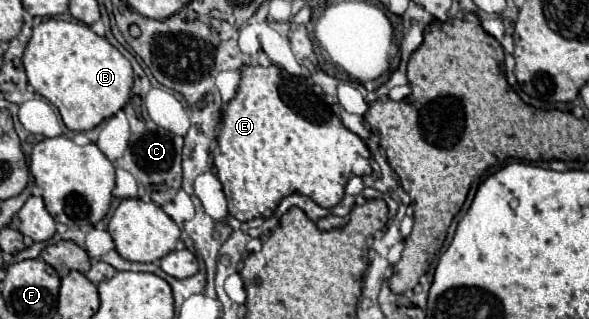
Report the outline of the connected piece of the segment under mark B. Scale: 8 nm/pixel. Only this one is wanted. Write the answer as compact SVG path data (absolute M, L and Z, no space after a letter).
M54 18L42 20L32 30L32 38L24 50L22 62L28 74L30 86L60 110L60 116L70 130L76 130L76 132L92 130L102 120L116 114L116 110L124 108L124 104L130 100L132 78L134 78L130 62L118 52L118 48L114 48L106 38L94 34L90 26L82 22L64 22Z

